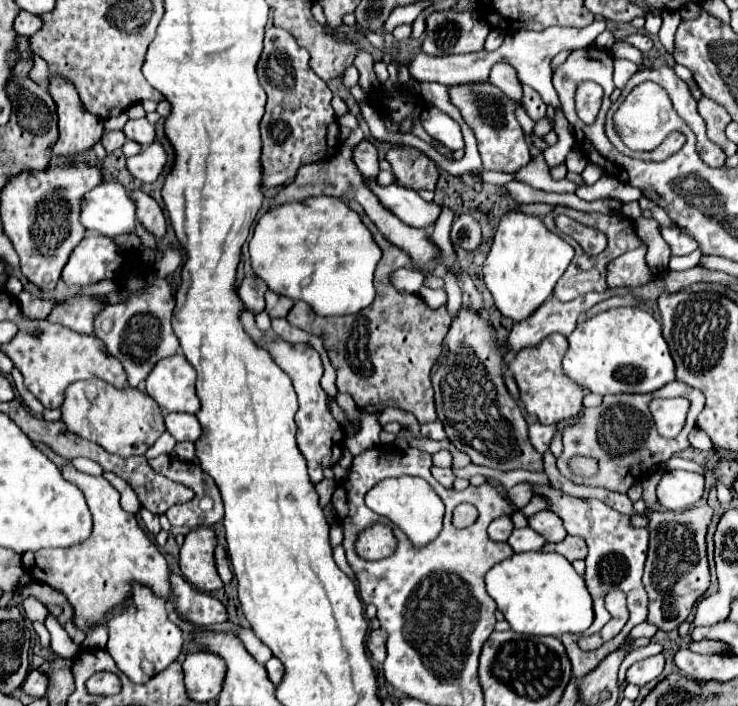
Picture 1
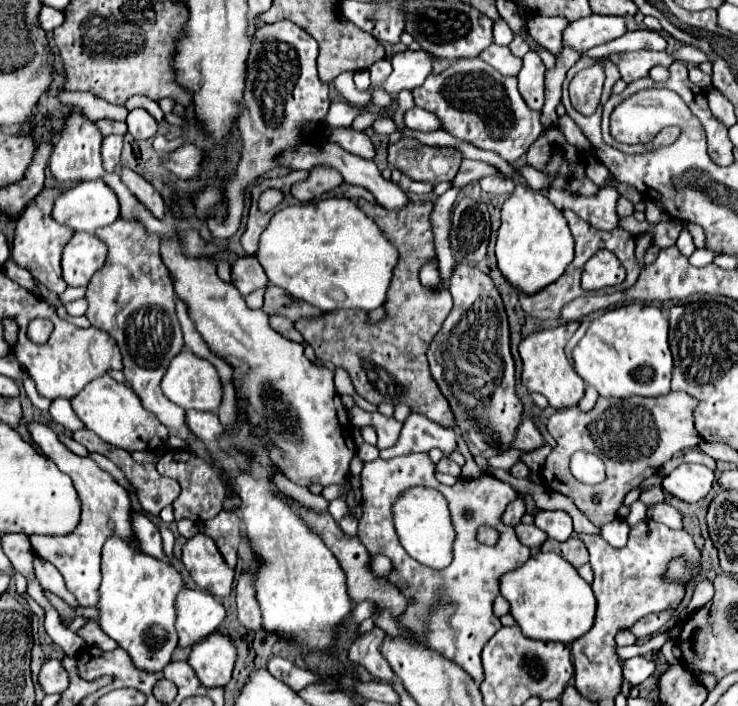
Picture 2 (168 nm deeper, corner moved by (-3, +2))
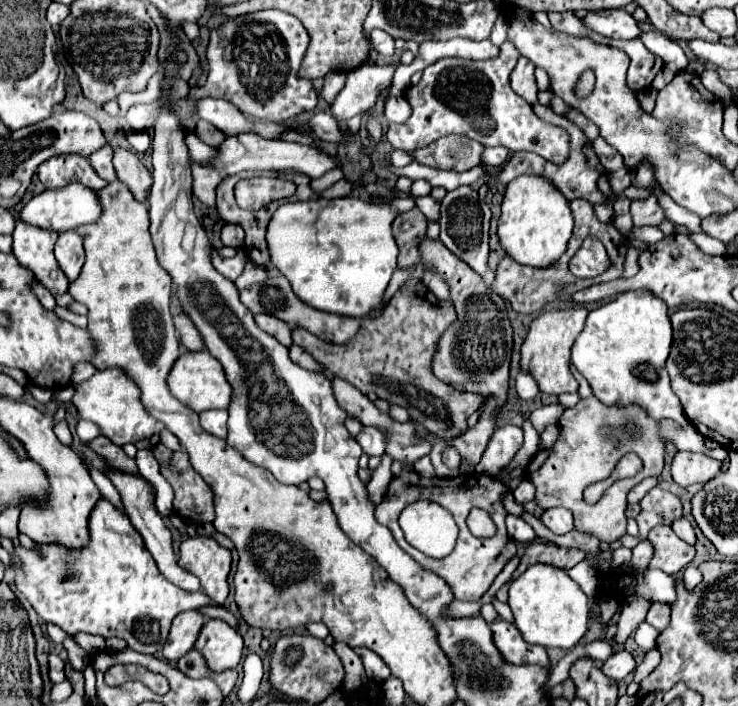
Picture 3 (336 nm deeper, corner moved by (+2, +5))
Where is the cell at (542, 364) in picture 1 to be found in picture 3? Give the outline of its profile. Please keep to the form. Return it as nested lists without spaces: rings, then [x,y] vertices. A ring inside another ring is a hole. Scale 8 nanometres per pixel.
[[[571,307],[571,309],[553,309],[545,311],[539,315],[529,329],[529,335],[521,347],[521,369],[531,371],[533,377],[539,383],[539,389],[545,393],[561,395],[561,393],[577,393],[579,383],[573,377],[569,369],[569,355],[571,355],[571,345],[581,333],[585,319],[587,319],[587,309],[585,307]]]

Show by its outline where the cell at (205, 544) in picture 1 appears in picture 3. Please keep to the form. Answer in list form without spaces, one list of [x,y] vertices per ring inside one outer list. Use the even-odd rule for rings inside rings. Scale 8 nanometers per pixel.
[[[197,535],[197,537],[185,539],[179,547],[179,567],[193,573],[201,581],[201,587],[207,593],[209,599],[213,599],[217,603],[223,603],[227,599],[227,595],[229,595],[227,577],[229,577],[229,571],[231,571],[231,551],[221,547],[213,537]]]

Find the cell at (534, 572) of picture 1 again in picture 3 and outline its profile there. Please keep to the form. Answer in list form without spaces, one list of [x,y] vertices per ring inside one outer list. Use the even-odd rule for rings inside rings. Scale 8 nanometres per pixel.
[[[533,565],[519,579],[515,579],[509,589],[509,607],[513,611],[517,629],[523,633],[523,639],[535,645],[571,649],[583,639],[583,635],[589,629],[589,611],[591,611],[589,597],[563,569],[553,569],[551,565]]]

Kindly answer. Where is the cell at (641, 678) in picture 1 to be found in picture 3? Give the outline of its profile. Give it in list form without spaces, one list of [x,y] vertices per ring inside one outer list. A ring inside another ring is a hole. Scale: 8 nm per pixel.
[[[619,651],[619,653],[611,655],[611,657],[601,665],[601,671],[603,671],[607,677],[615,679],[615,681],[625,679],[633,669],[635,669],[635,659],[633,659],[633,655],[627,653],[627,651]]]

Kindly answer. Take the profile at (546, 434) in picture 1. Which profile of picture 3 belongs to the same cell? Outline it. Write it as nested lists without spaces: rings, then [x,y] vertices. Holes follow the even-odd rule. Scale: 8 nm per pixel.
[[[503,425],[499,427],[493,437],[489,439],[489,445],[479,461],[479,465],[475,467],[477,473],[483,473],[489,477],[495,477],[501,469],[505,469],[511,459],[515,457],[515,453],[521,449],[523,445],[523,429],[517,425]]]

